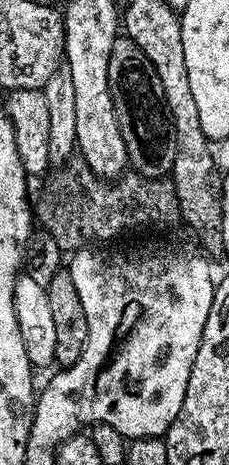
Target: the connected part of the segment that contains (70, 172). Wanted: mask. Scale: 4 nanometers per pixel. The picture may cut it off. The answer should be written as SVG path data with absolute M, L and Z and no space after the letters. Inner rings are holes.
M75 160L52 169L47 180L39 206L37 202L37 222L65 252L74 252L88 244L110 243L107 242L110 238L138 226L167 226L181 218L175 184L170 177L146 178L124 172L114 180L104 180L82 160Z

